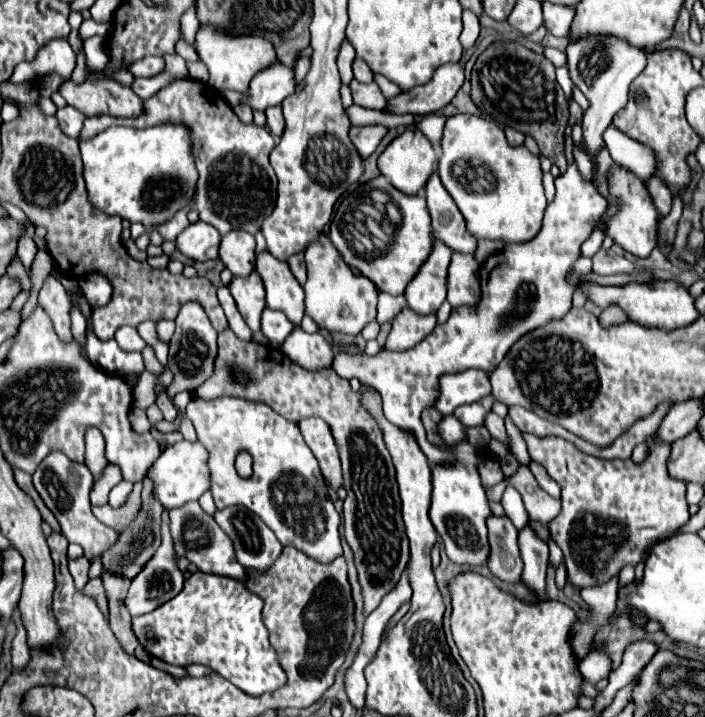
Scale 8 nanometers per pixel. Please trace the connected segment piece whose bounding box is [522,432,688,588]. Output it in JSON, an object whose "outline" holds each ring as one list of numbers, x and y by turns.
{"outline":[[522,432,526,444,528,444,528,452,530,452,530,458,532,462,538,462,546,468,546,472,560,484,562,488,562,512,550,522,550,532,554,536,554,540,558,542,558,546,562,548,564,552,564,564,566,564,566,570,568,570,568,578,570,582,576,586,576,588,582,588,582,586,590,586,590,584,600,584,608,578,612,578,622,566,626,564,638,564,642,552,654,544,656,540,664,540,668,536,674,534,676,528,680,528,686,520,688,520,688,504,686,504,686,498,684,498,684,492,686,492,686,484,684,482,678,482,678,480,672,480,666,472,666,462,668,462,668,456,670,456,670,444,654,444,650,456,646,458,644,464,634,464,632,460,602,460,602,458,596,458,596,456,588,456,584,452,580,452,572,442,564,440,564,438,558,438,558,436,534,436,534,434,528,434,528,432]]}

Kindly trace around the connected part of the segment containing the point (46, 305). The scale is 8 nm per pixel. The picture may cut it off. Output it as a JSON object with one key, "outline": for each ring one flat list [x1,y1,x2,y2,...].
{"outline":[[48,276,40,294,38,294,38,304,44,308,44,312,50,316,54,330,60,338,60,342,68,344,72,340,70,334,70,300,66,300,66,290,62,282,56,276]]}

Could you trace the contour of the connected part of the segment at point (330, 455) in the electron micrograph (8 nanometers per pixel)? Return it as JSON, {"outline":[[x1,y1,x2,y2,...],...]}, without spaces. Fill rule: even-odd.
{"outline":[[306,418,300,420,298,426,302,428,306,444,310,446,316,460,320,462,320,470,324,478,330,482,332,490,338,492,338,488,342,488,342,470,340,470,338,450,328,424,320,418]]}

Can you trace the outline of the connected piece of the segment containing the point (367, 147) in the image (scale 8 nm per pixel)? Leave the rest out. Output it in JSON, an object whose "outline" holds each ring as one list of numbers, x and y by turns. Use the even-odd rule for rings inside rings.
{"outline":[[352,126,350,128,350,140,356,146,362,160,366,160,380,144,382,136,386,134,384,126]]}

